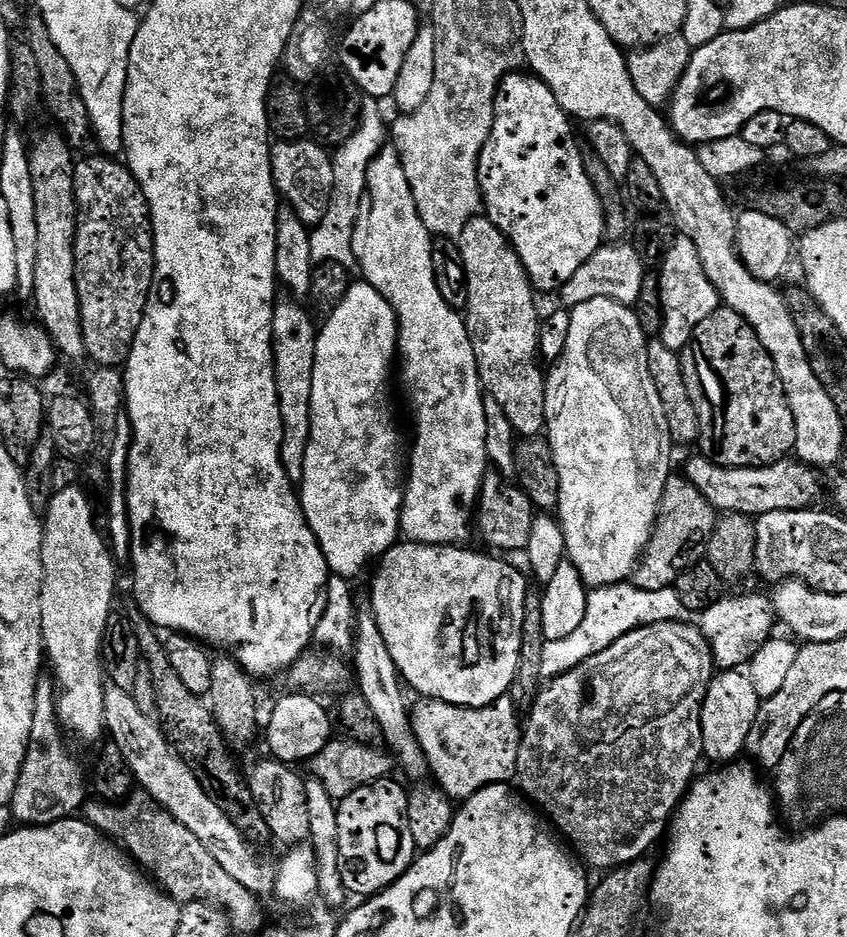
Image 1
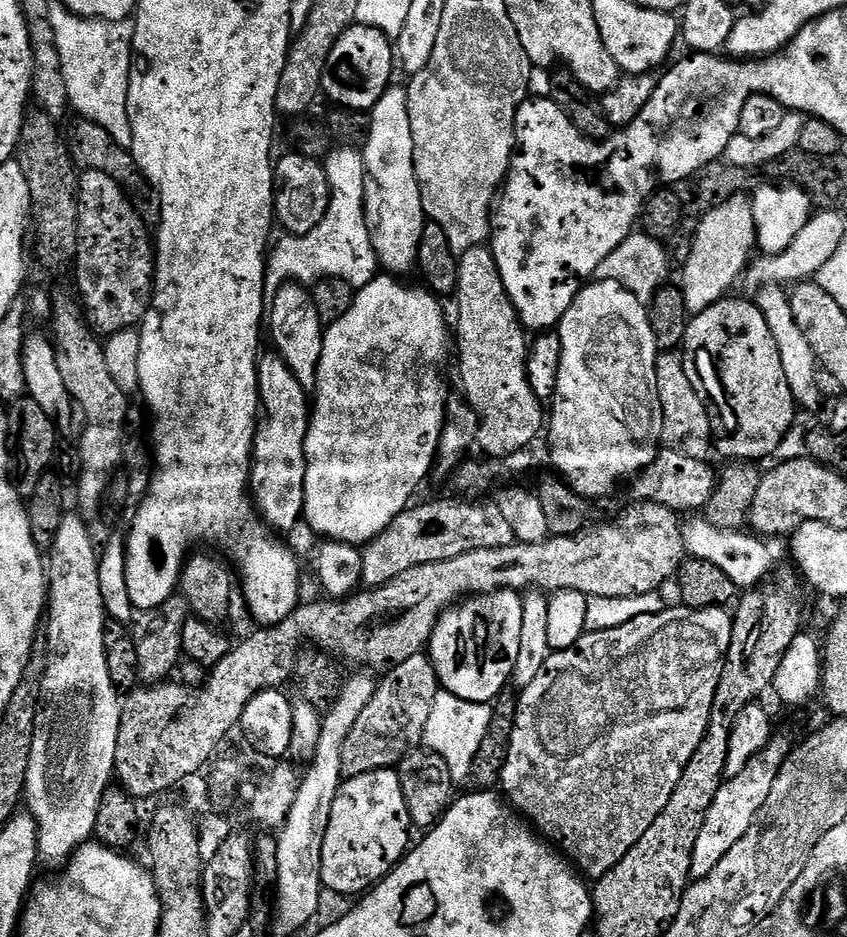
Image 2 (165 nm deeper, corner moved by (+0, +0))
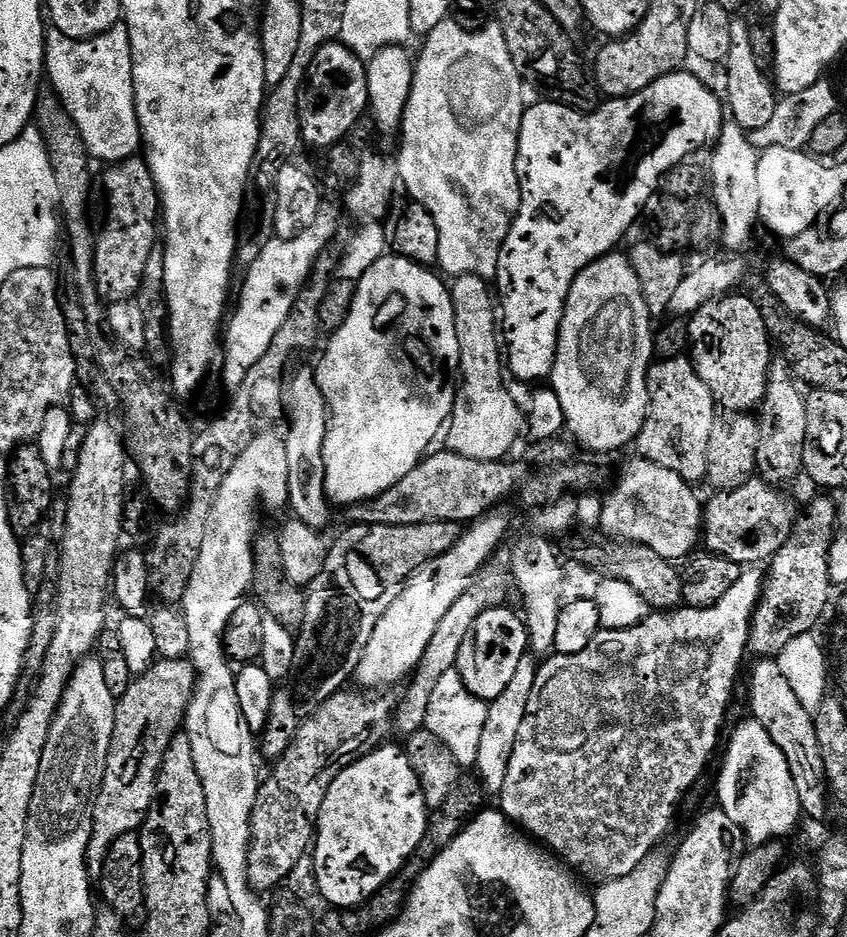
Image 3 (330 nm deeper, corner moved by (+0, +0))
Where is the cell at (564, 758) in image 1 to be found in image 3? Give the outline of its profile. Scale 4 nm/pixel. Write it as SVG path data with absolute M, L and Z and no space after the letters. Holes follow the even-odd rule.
M745 567L741 571L738 582L734 582L734 586L730 586L730 591L724 597L718 598L718 602L714 606L709 608L681 606L667 614L650 614L641 624L636 624L633 628L597 632L590 642L590 646L586 646L586 650L582 650L578 654L569 656L556 654L545 659L537 670L537 681L534 682L533 693L530 694L529 705L526 707L526 716L522 719L521 730L518 732L517 742L514 744L513 756L509 760L509 769L506 770L505 785L502 786L498 795L499 811L503 812L513 824L523 829L531 839L551 849L563 863L583 877L585 881L603 882L630 874L647 855L654 851L659 845L656 843L667 834L668 827L672 824L672 815L675 814L680 799L687 794L696 779L703 774L704 767L707 766L708 759L711 758L712 751L715 750L716 743L720 740L720 727L724 724L724 715L728 712L728 703L731 702L732 691L736 688L736 675L740 672L740 661L744 656L746 657L748 652L748 631L752 625L752 615L756 609L756 603L760 600L760 593L764 591L764 578L765 573L759 567ZM678 640L686 642L684 646L692 646L692 644L688 644L690 640L714 642L712 676L710 676L710 672L706 676L704 674L700 676L698 672L694 672L694 668L704 668L706 664L674 664L674 676L678 676L682 680L672 684L672 672L668 672L668 668L660 668L660 660L662 660L662 654L670 652L672 646L678 644ZM654 666L656 666L656 674L654 674ZM646 676L650 678L648 682L646 682ZM650 682L658 682L658 686L652 688ZM706 684L708 684L708 692L706 692ZM690 712L692 712L692 718L686 718Z

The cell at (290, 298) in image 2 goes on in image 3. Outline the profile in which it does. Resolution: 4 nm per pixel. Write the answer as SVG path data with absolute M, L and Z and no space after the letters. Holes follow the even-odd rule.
M310 367L300 368L291 373L286 384L286 412L288 408L288 432L286 431L286 454L290 466L290 490L288 505L295 519L317 530L332 520L334 505L326 490L326 462L324 461L324 443L328 433L330 413L324 401L322 390L316 381L316 373Z

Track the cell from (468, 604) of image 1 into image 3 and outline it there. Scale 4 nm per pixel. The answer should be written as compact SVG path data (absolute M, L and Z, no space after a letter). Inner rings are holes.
M508 606L491 608L478 617L466 642L462 642L455 669L460 673L462 682L466 682L470 694L485 702L491 702L509 685L518 662L522 662L528 651L528 628L523 619L517 613L515 616Z

